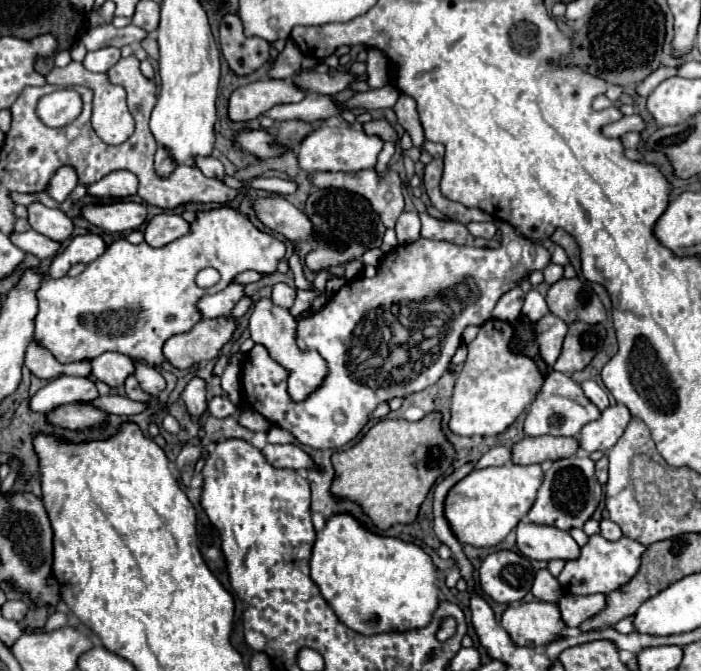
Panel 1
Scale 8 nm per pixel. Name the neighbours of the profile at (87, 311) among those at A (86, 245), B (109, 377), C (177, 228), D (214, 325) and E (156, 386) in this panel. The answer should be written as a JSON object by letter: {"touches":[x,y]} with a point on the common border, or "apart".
{"A":{"touches":[98,256]},"B":{"touches":[113,351]},"C":{"touches":[169,242]},"D":{"touches":[176,334]},"E":{"touches":[146,362]}}

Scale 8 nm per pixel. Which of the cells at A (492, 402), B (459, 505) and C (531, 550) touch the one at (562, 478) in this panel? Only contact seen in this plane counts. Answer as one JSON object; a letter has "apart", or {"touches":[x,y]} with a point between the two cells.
{"A":"apart","B":{"touches":[536,493]},"C":{"touches":[547,525]}}

